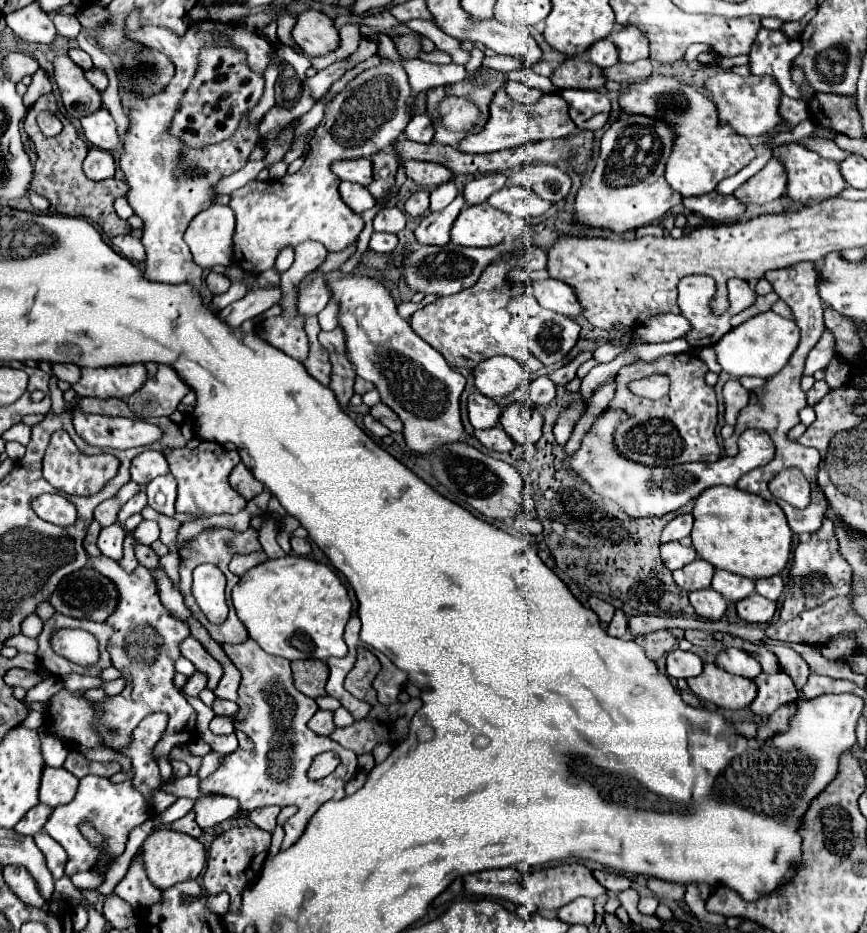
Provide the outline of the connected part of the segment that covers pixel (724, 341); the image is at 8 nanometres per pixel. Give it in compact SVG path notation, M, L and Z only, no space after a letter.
M766 311L766 313L760 313L760 315L744 321L742 325L730 329L714 345L714 351L716 351L718 365L730 377L738 379L744 375L754 375L754 377L768 379L768 377L780 373L780 369L788 363L790 355L798 347L798 341L800 341L800 329L796 327L796 323L792 319L784 319L784 317L776 315L774 311Z

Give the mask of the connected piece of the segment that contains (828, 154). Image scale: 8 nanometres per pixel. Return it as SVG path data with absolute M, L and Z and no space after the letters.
M804 137L804 139L800 139L798 143L804 145L806 149L818 153L821 157L832 159L838 163L850 155L849 152L840 149L833 140L822 137Z

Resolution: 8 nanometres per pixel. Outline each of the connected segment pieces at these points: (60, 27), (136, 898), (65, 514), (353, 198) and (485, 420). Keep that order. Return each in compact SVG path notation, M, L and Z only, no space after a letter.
M58 13L52 18L57 32L67 38L76 38L81 30L81 24L76 15Z
M134 859L128 873L114 887L114 895L130 903L132 907L150 907L160 901L160 889L154 887L142 867L142 859Z
M50 493L34 499L32 509L40 519L60 527L73 525L77 520L76 507L60 493Z
M342 181L340 183L340 195L342 195L342 201L356 213L364 213L366 209L372 209L376 205L376 201L368 193L368 189L358 185L358 183Z
M474 391L468 397L468 417L474 429L490 429L498 423L502 409L498 403L490 397L484 397L482 393Z

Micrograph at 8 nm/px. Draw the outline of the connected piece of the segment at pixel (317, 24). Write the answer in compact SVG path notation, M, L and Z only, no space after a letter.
M306 9L296 17L292 39L308 55L324 55L336 49L340 41L338 31L334 29L334 21L316 9Z

